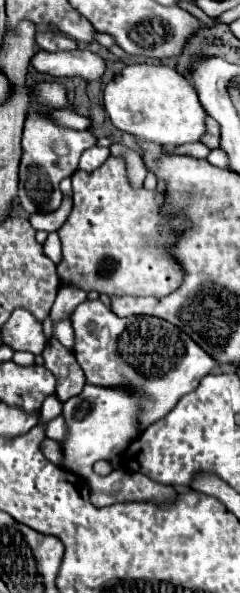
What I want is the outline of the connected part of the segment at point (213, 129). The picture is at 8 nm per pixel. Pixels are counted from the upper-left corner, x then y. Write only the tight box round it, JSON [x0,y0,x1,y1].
[200,117,220,150]

